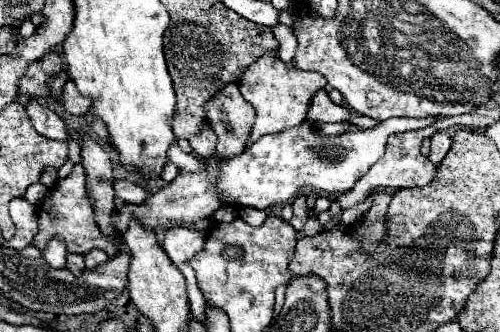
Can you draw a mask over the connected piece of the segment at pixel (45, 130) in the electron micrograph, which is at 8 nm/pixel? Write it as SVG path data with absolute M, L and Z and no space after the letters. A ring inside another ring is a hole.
M30 97L28 105L26 105L26 111L32 119L32 125L34 129L44 135L44 137L52 137L52 139L58 139L58 141L66 141L68 137L68 129L64 125L64 121L54 113L54 111L48 111L44 105L40 105L34 97Z

